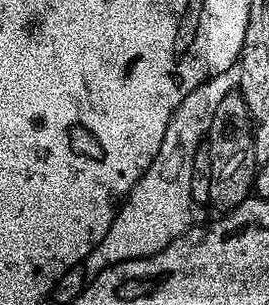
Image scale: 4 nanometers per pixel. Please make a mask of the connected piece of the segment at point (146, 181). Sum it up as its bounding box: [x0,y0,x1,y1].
[85,71,236,273]

